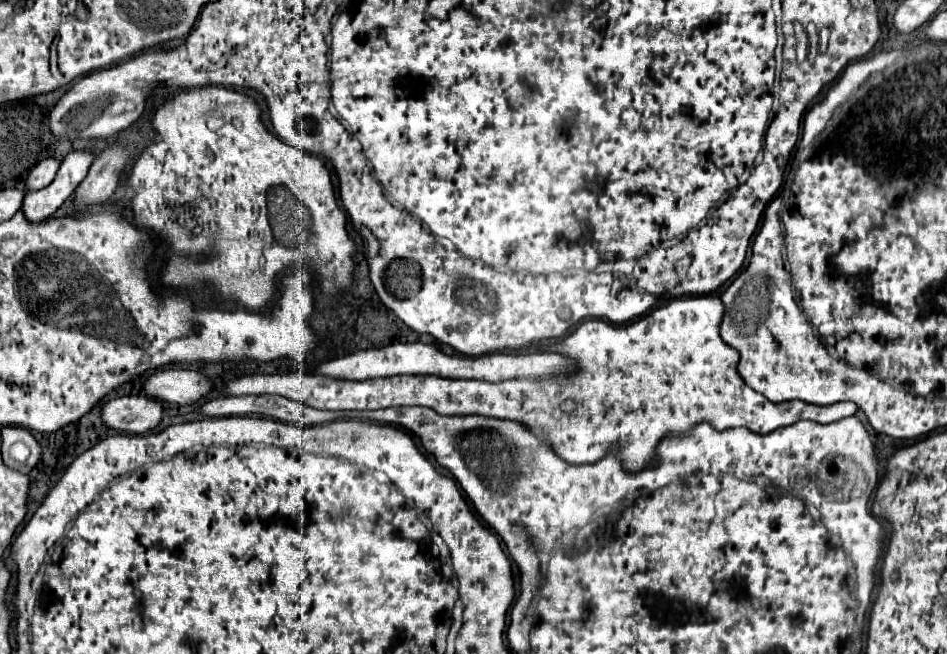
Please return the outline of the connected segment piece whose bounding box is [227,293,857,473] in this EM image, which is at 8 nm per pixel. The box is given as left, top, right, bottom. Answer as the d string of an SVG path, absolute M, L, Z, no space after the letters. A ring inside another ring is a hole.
M709 293L673 299L627 325L613 325L599 319L587 321L561 343L541 347L545 353L559 353L577 361L579 371L567 379L487 383L433 375L395 375L349 381L325 375L291 373L241 377L227 383L227 395L283 395L309 407L331 411L423 405L439 415L511 419L545 439L569 465L597 463L613 451L627 473L655 467L655 447L659 441L673 433L689 433L699 423L709 423L717 431L747 427L749 431L763 435L801 419L827 425L855 415L857 405L849 401L825 407L805 401L771 403L765 395L745 385L737 371L739 351L729 347L719 335L723 311L721 297ZM567 387L569 393L563 393ZM565 401L573 401L575 409L565 411Z

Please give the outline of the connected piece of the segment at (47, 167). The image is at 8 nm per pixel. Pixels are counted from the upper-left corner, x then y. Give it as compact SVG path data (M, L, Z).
M47 157L47 159L39 161L37 167L27 177L27 189L37 191L37 189L43 189L45 185L49 185L55 179L59 165L61 165L61 161L57 157Z

